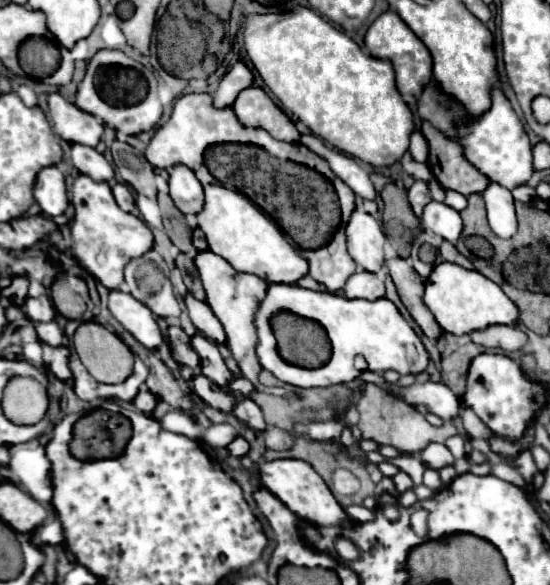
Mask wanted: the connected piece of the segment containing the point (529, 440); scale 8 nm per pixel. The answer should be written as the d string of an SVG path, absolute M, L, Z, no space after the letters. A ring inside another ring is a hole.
M533 426L527 428L525 436L519 440L519 442L509 442L505 438L499 438L499 436L491 436L489 438L489 444L491 444L491 450L499 456L517 456L521 450L525 450L527 446L533 444Z

